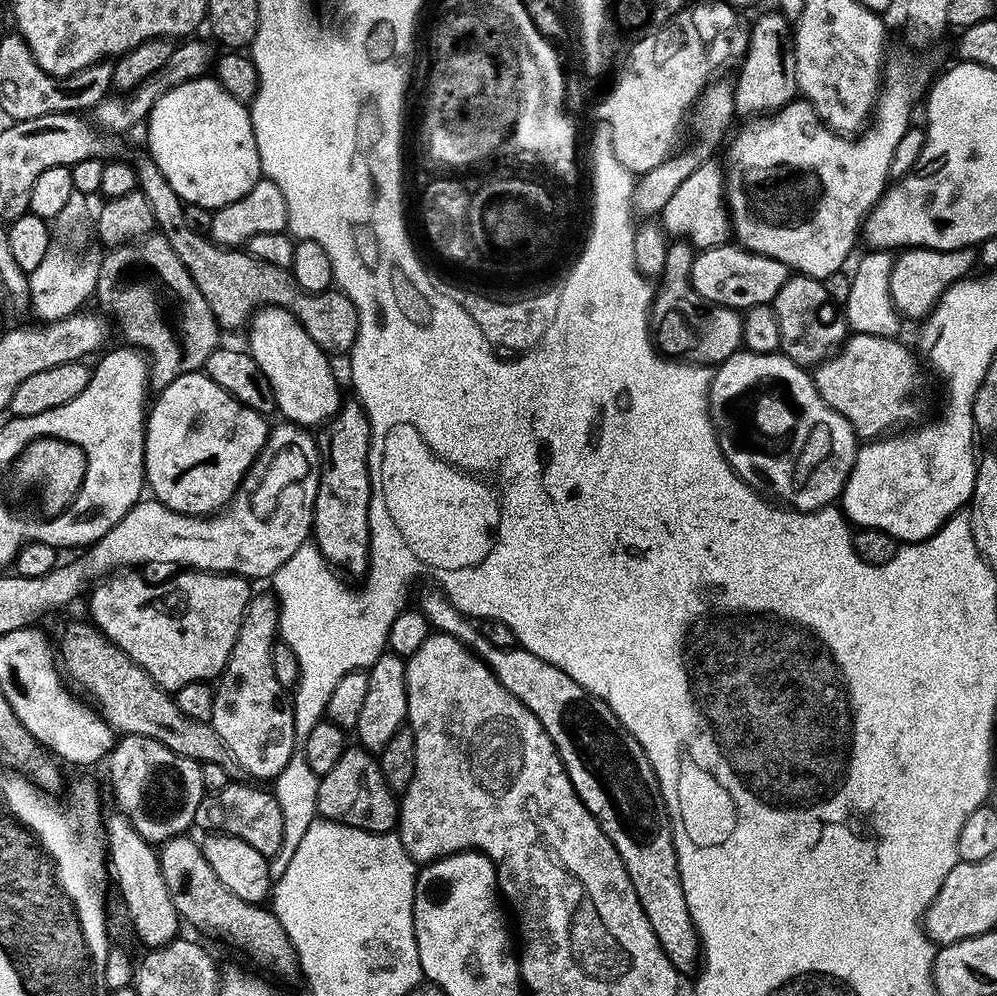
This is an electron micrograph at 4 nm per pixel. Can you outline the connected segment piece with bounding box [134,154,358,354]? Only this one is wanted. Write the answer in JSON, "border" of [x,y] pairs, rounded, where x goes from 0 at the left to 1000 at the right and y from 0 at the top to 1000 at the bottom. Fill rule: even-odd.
{"border":[[[143,156],[134,164],[138,191],[146,203],[150,203],[159,236],[175,247],[179,259],[183,259],[183,267],[191,271],[195,287],[203,291],[203,299],[207,299],[207,305],[211,307],[222,330],[244,330],[259,309],[285,309],[299,319],[307,335],[319,343],[322,351],[330,355],[352,354],[359,335],[359,311],[346,293],[330,291],[316,294],[303,291],[290,270],[271,267],[271,263],[255,259],[248,251],[217,245],[208,236],[189,230],[185,225],[185,202],[173,190],[171,183],[166,183],[166,175],[158,171],[151,156]]]}

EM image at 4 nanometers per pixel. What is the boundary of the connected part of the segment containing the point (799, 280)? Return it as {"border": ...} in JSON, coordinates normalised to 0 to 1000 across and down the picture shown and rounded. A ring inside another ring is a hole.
{"border":[[[794,275],[773,303],[780,319],[782,353],[807,371],[830,360],[853,336],[844,306],[839,306],[830,298],[830,287],[827,282],[817,281],[815,277]]]}

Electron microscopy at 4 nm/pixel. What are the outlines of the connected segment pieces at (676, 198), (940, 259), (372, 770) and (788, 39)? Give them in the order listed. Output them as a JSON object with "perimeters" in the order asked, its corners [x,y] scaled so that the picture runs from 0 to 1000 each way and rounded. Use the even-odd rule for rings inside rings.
{"perimeters":[[[[707,163],[694,172],[676,191],[672,203],[660,215],[661,224],[671,238],[689,241],[695,250],[705,251],[715,249],[721,245],[731,244],[732,218],[730,207],[726,199],[727,174],[718,163]]],[[[967,248],[955,253],[943,253],[939,250],[913,249],[904,252],[894,271],[892,289],[895,302],[901,314],[906,318],[925,321],[934,313],[943,297],[952,286],[966,280],[981,265],[979,249]]],[[[360,749],[346,750],[343,761],[321,780],[318,816],[324,822],[368,835],[392,835],[399,827],[399,799],[388,787],[380,762]]],[[[780,10],[766,12],[758,21],[753,21],[750,49],[741,61],[742,73],[739,74],[738,80],[736,79],[734,89],[739,117],[754,118],[772,114],[799,99],[795,31],[795,25]]]]}

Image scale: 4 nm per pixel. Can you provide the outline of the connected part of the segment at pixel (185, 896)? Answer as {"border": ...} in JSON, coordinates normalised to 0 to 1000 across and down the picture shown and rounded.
{"border":[[[189,837],[176,839],[165,843],[158,851],[162,882],[166,886],[166,894],[171,894],[171,902],[182,925],[186,929],[194,928],[205,936],[218,936],[225,943],[246,952],[251,959],[258,960],[281,980],[298,979],[301,963],[297,961],[295,950],[277,917],[265,908],[247,906],[223,890],[219,878],[215,878],[215,869],[207,865],[204,850],[198,844],[196,847],[191,840]]]}

